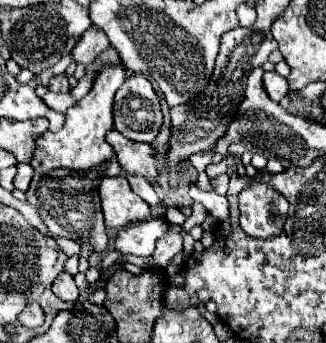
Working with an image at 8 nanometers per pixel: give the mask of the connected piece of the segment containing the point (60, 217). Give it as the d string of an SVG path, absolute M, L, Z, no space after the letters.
M114 65L114 67L104 67L102 73L96 75L94 87L86 97L82 97L72 109L66 111L66 123L60 131L56 133L44 133L42 137L36 139L36 149L30 165L34 167L34 177L30 181L30 189L26 191L26 201L34 205L48 227L48 233L54 237L68 237L74 239L78 245L90 245L92 253L104 253L106 249L106 225L100 209L100 197L98 197L98 185L106 175L120 175L122 167L118 165L112 147L104 141L104 135L112 129L112 103L114 103L114 93L118 87L124 83L126 71L124 65Z

